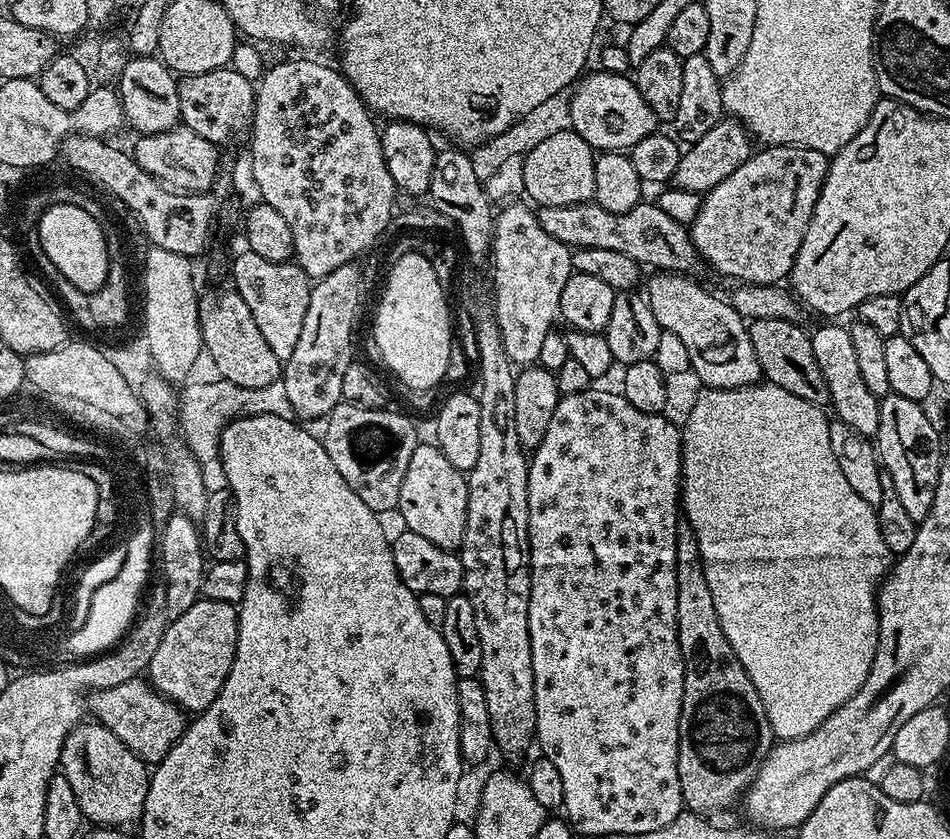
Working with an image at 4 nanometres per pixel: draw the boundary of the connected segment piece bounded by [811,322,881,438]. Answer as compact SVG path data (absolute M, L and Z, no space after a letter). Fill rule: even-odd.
M824 322L817 332L813 331L811 333L812 337L812 345L814 346L814 358L818 358L818 366L822 370L822 378L826 378L826 386L830 390L830 408L833 408L836 413L834 413L835 419L841 420L842 422L846 422L846 426L854 426L854 430L858 430L858 434L862 434L863 436L872 438L875 437L876 432L879 430L879 412L880 412L880 403L881 401L874 394L870 394L869 387L866 386L866 382L862 382L862 373L858 370L858 358L854 354L854 342L850 342L850 334L848 333L848 328L842 326L839 328L839 323L836 322Z

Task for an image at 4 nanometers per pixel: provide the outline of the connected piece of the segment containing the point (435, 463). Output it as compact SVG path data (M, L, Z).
M417 443L414 458L410 458L410 466L406 466L406 478L402 478L402 494L398 505L398 513L404 519L403 527L414 534L422 534L434 546L442 546L449 550L459 549L462 538L466 534L466 506L468 505L468 482L465 473L459 472L450 462L446 462L446 454L436 447L435 443Z

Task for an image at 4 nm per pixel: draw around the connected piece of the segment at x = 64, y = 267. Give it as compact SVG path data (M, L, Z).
M63 202L45 208L38 223L38 245L42 251L58 268L62 277L87 294L98 291L104 285L110 263L108 240L104 237L104 228L100 222L78 205Z

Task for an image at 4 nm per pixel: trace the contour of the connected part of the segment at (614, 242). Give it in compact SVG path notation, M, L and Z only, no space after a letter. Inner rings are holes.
M594 202L574 206L543 206L536 212L536 217L550 238L558 238L558 242L567 244L573 250L618 250L618 254L626 254L626 258L645 269L662 272L688 274L698 264L691 231L685 225L674 222L674 218L670 218L670 214L666 214L666 210L662 210L656 202L641 202L634 206L634 210L626 210L626 214L610 214L610 210L602 210L602 206Z

